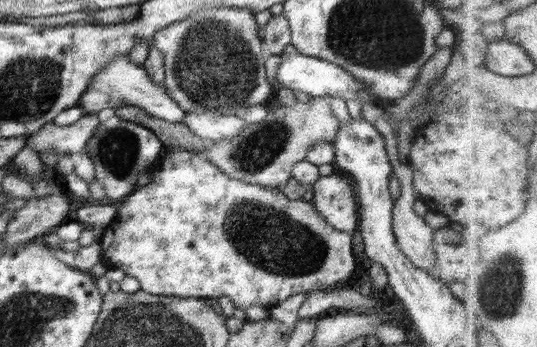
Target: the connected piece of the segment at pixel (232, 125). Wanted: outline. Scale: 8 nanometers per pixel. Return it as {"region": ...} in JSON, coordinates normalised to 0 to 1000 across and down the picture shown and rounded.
{"region":[[[348,323],[339,354],[348,360],[359,383],[374,401],[397,409],[419,406],[436,398],[453,378],[460,360],[449,331],[415,331],[408,323]]]}

